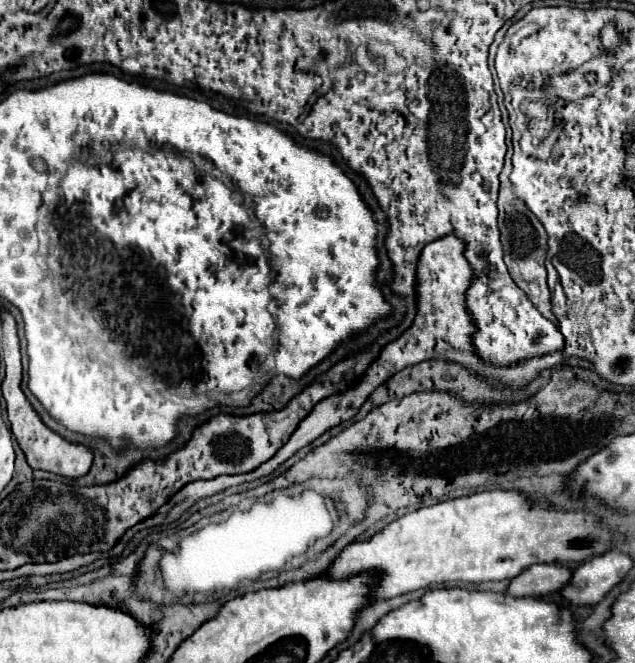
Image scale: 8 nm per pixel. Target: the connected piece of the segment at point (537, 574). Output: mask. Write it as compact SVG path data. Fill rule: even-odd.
M533 564L515 576L509 586L509 596L545 596L557 592L571 578L571 570L561 568L559 564Z

